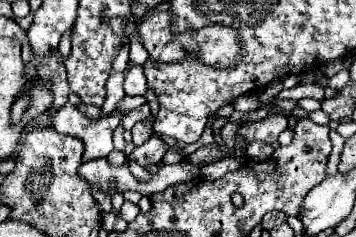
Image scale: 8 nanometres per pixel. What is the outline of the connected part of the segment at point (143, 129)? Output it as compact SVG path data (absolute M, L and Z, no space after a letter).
M150 114L142 122L134 124L134 128L132 128L132 142L134 142L134 146L142 146L152 136L152 124L154 124L154 114Z

